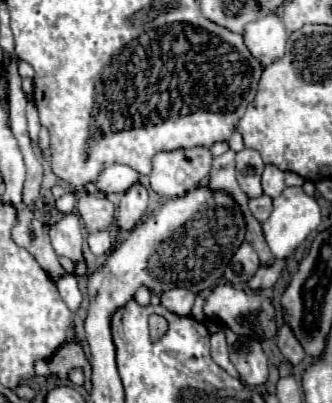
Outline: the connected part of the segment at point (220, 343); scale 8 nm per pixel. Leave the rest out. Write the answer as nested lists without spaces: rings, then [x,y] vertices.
[[[222,331],[212,333],[212,359],[214,359],[214,361],[216,361],[224,371],[228,371],[232,377],[240,379],[240,373],[234,369],[234,365],[232,365],[232,363],[230,363],[230,359],[228,359],[226,337],[224,337],[224,333],[222,333]]]

